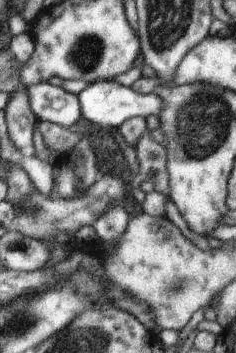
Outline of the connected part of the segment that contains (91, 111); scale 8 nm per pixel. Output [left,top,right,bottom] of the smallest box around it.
[78,79,163,127]

